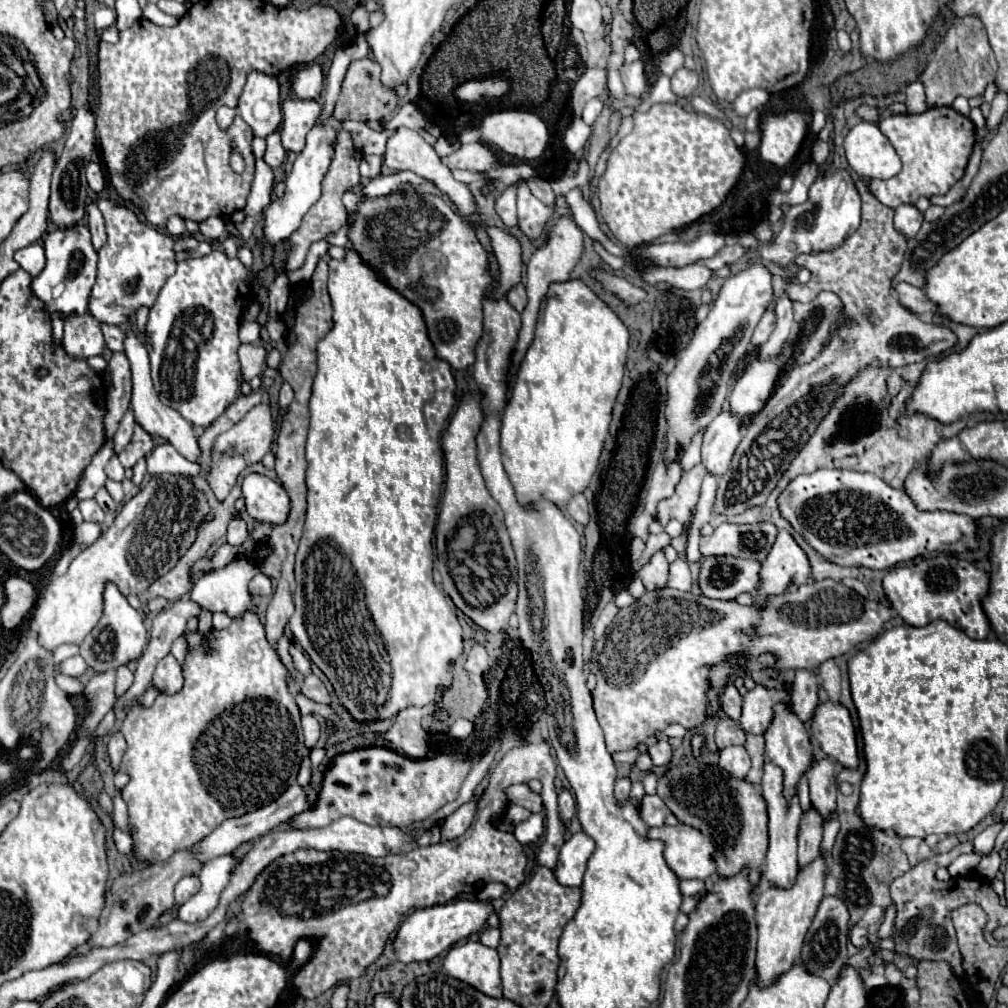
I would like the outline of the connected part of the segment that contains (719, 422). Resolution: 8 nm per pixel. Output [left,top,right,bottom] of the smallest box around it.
[702,409,742,477]

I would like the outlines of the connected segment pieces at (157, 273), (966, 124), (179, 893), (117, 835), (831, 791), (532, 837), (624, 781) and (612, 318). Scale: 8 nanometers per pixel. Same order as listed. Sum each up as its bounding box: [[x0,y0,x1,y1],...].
[[88,197,176,325],[870,107,976,207],[174,875,200,905],[113,827,134,854],[808,757,836,817],[514,807,546,845],[614,777,632,801],[502,279,628,507]]

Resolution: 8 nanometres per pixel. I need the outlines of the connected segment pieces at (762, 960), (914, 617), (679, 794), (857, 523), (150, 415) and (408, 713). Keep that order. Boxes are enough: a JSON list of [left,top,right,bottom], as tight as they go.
[[756,855,826,985],[882,555,990,639],[656,761,768,885],[778,469,980,569],[124,325,200,461],[380,707,428,759]]

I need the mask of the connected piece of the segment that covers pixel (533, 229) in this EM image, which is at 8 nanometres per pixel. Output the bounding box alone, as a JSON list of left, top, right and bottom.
[516,179,554,239]

